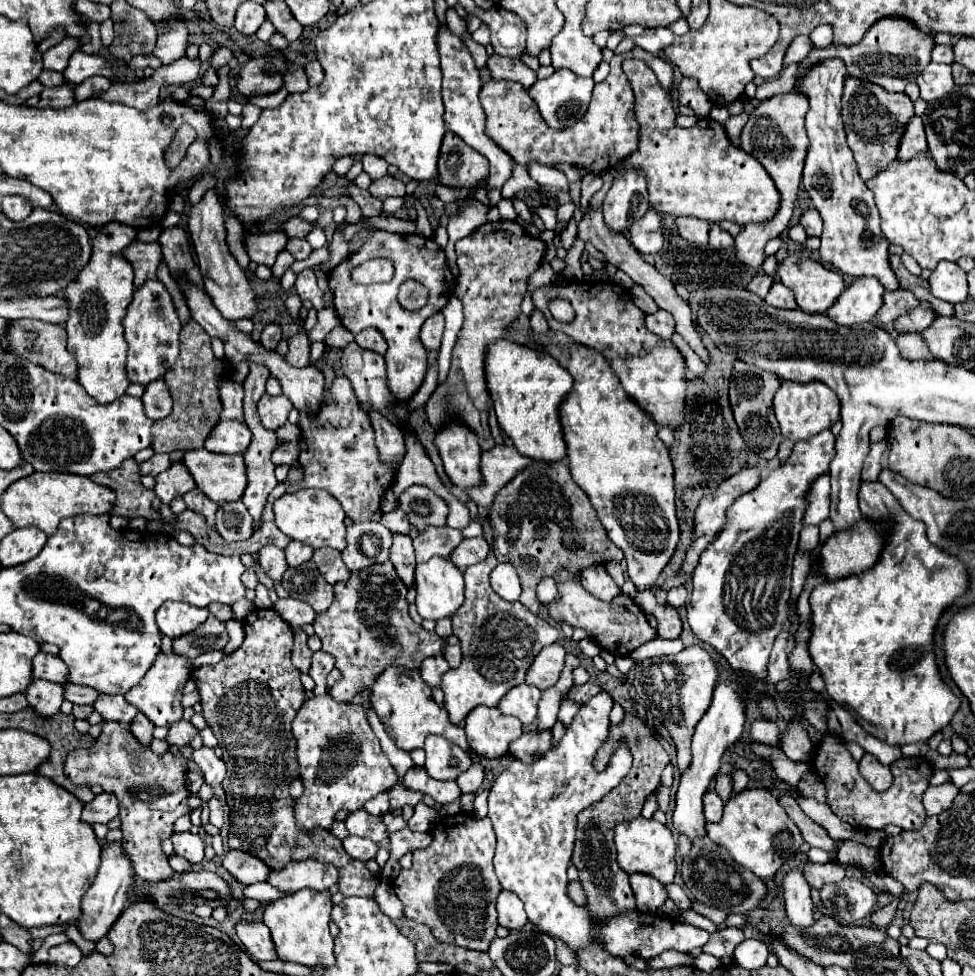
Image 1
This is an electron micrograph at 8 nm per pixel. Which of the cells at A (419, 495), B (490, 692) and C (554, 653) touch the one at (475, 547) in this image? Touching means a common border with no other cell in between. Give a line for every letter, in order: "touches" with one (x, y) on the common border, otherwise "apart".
A: apart
B: touches (477, 562)
C: apart

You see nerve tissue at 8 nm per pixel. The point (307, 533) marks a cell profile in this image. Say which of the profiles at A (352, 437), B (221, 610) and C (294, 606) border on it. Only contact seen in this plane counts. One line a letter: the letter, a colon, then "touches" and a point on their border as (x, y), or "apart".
A: touches (322, 489)
B: apart
C: apart

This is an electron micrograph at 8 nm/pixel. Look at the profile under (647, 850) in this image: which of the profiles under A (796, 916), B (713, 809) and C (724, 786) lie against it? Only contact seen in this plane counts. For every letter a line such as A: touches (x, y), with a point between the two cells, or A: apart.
A: apart
B: apart
C: apart

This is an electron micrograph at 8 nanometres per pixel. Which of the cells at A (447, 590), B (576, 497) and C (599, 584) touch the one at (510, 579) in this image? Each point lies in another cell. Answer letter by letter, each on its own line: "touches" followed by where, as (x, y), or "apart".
A: apart
B: touches (516, 572)
C: apart

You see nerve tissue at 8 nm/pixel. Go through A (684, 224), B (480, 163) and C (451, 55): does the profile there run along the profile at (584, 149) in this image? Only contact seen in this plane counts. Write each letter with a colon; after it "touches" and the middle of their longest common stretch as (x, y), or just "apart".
A: apart
B: apart
C: touches (485, 130)

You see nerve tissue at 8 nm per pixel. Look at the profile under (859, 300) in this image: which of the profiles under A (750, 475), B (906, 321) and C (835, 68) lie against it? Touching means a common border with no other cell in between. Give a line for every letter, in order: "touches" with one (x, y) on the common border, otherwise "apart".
A: apart
B: apart
C: touches (871, 277)

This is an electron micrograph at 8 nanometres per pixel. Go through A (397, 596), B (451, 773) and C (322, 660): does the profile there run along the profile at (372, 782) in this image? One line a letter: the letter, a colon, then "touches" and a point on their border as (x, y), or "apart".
A: touches (335, 700)
B: apart
C: touches (318, 695)

